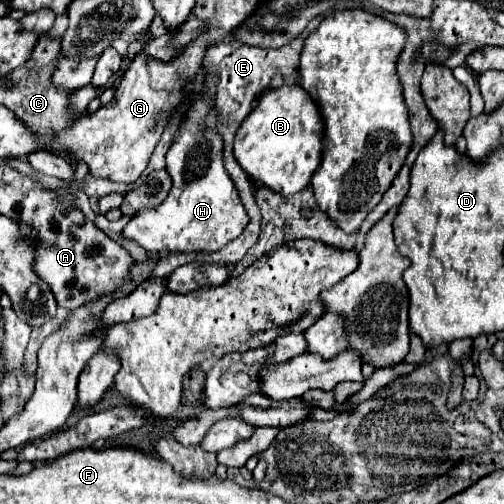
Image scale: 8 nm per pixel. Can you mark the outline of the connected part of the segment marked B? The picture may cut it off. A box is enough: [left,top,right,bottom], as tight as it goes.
[234,85,322,195]

